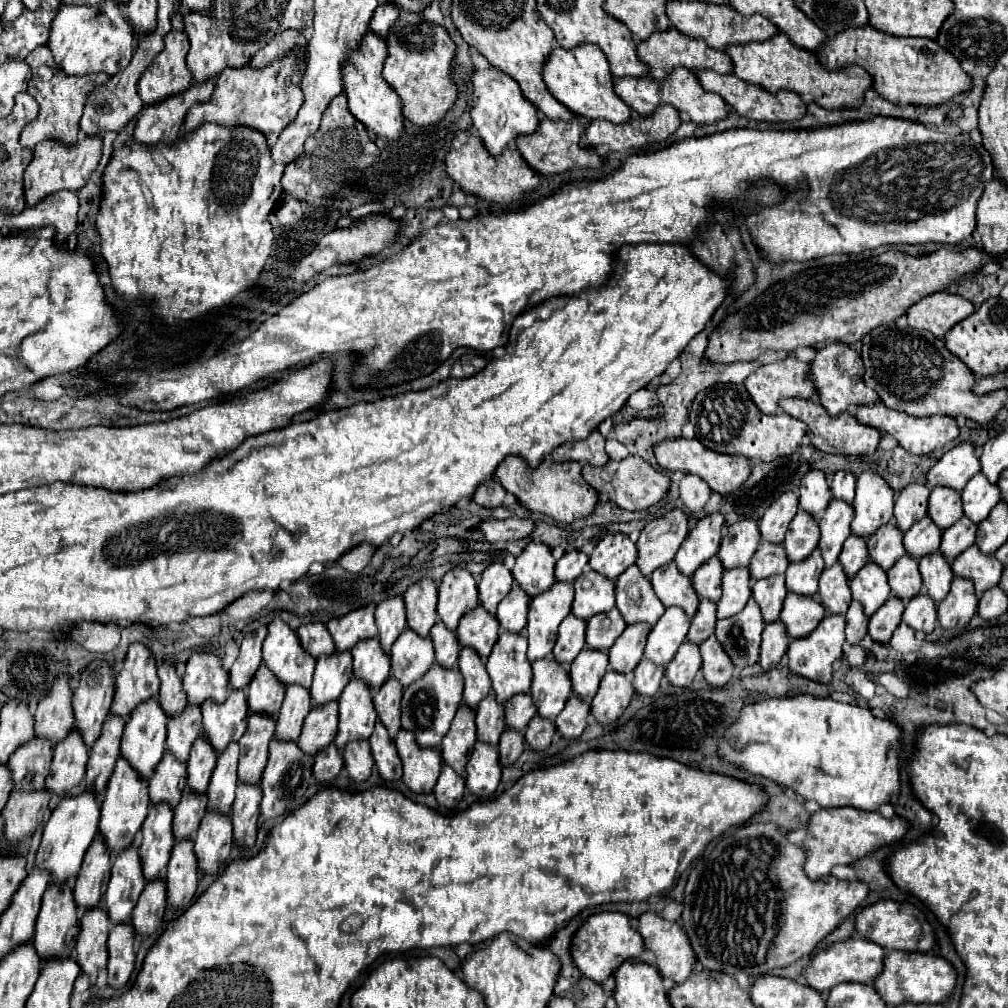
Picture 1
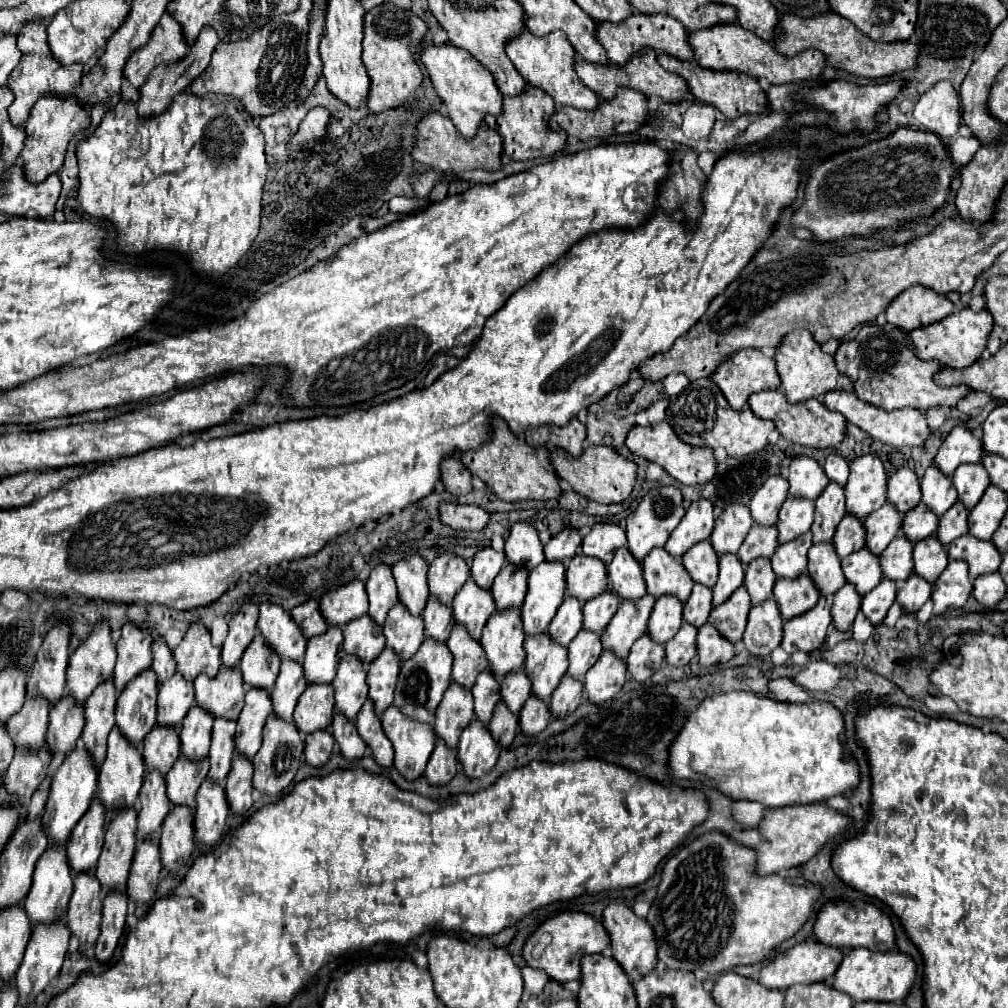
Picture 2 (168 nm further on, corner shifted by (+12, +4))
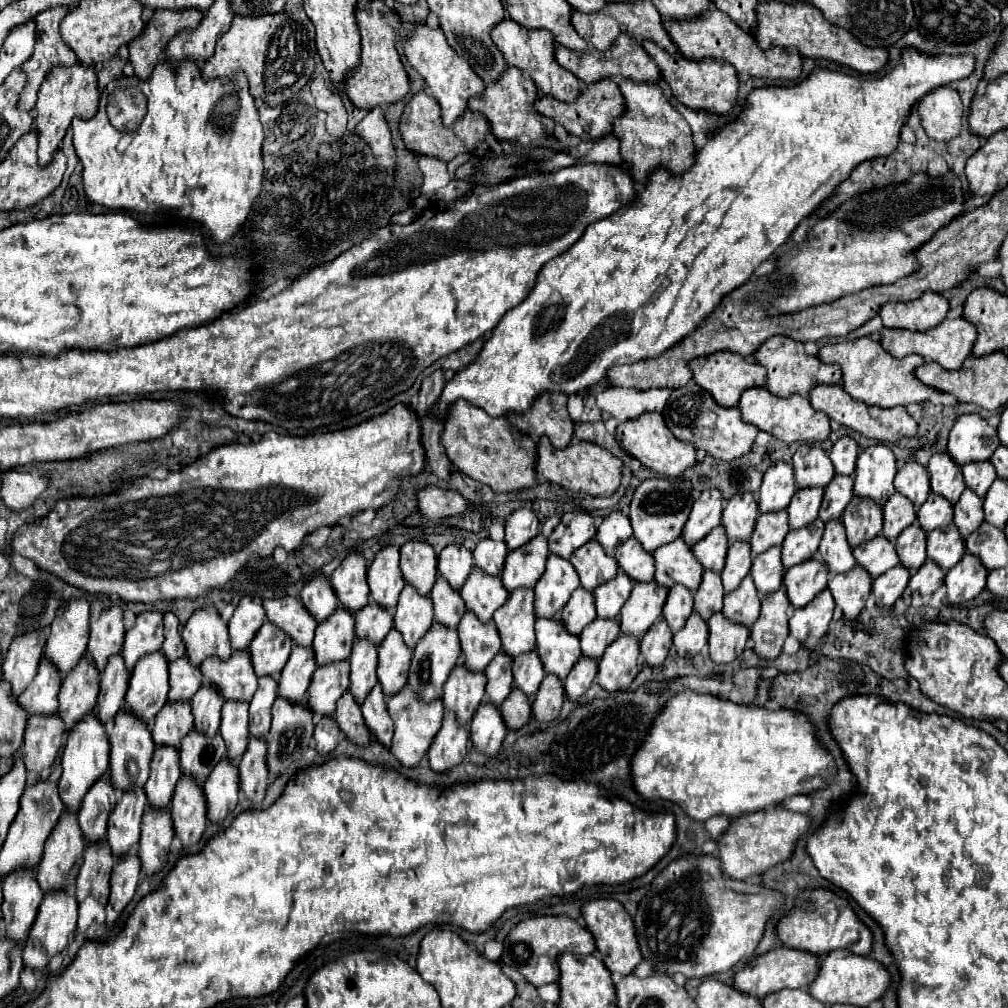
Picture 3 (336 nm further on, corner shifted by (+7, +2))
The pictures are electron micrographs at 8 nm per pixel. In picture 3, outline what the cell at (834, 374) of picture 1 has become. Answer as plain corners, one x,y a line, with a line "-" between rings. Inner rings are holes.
773,336
755,350
755,362
767,370
767,390
775,396
787,398
791,394
809,394
819,382
815,374
821,366
817,356
803,354
797,358
793,370
793,340
787,336

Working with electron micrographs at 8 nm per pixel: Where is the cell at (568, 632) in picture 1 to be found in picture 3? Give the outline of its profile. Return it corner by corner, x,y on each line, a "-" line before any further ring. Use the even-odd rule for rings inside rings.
579,586
569,598
567,606
561,610
561,620
569,632
581,634
581,630
595,618
595,598
589,590
583,590
583,586

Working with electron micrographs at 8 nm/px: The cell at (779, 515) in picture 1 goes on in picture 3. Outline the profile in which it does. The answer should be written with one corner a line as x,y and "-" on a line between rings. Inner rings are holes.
775,462
767,468
763,476
763,484
759,490
759,510
775,512
789,506
795,492
795,478
791,464

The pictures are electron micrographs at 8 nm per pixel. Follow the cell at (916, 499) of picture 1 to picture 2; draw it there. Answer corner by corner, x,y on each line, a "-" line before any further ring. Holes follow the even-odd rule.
902,468
888,478
888,502
906,514
920,502
920,482
910,468

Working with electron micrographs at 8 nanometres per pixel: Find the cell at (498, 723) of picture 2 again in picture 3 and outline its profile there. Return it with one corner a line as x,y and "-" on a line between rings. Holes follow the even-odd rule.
513,686
511,694
503,700
503,704
499,706
505,726
509,730
517,730
523,724
527,724
527,720
531,718
531,704
529,704
529,696
525,696
517,686

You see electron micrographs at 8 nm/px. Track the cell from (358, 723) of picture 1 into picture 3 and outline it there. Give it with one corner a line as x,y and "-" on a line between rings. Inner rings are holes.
357,638
351,652
351,694
359,704
377,684
377,644
367,638

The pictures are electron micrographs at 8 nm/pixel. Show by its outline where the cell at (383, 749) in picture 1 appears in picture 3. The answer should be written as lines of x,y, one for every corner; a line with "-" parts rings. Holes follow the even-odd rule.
379,684
365,698
365,702
361,704
361,710
363,710
363,718
365,718
367,726
369,726
369,730
373,732
373,736
389,748
395,728
393,728
393,720
391,720
391,716
387,712
385,694
383,694

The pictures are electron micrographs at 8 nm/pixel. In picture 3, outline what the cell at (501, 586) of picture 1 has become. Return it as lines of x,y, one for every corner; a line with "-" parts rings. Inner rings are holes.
485,538
473,550
475,566
491,576
497,576
503,570
503,562
505,562
507,552
509,550
507,550
505,542
495,542
491,538

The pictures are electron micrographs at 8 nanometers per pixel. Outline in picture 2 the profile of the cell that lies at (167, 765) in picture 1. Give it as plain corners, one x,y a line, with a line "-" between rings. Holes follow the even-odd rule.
154,726
144,740
142,756
146,770
158,770
162,776
166,776
166,772
170,772
174,766
174,760
180,756
180,740
176,730

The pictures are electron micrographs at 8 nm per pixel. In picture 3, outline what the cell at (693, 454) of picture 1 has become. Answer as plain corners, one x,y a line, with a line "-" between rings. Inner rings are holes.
643,412
641,416
619,424
615,436
617,436
617,440
621,442
621,446
625,448
627,454
631,454
645,468
649,468
657,474
679,478
687,468
691,468
695,464
695,446
677,440
671,434
671,430
667,430
663,416
657,414
657,412

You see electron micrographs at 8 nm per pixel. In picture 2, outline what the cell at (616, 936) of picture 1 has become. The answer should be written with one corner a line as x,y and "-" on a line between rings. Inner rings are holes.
562,912
540,924
540,928
528,938
524,946
524,960
532,968
544,968
552,980
568,982
580,980
582,956
600,954
608,948
610,936
606,936
606,928
602,928
600,920
596,920
586,912

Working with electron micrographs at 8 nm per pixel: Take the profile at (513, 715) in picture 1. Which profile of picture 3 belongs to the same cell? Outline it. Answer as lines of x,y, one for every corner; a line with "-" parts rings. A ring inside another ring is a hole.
531,650
531,654
519,654
519,658
513,658
513,678
515,686
521,688
529,698
537,694
537,688
545,678
545,670
535,650

